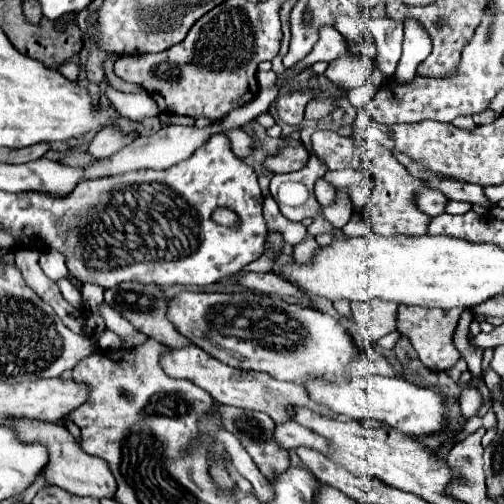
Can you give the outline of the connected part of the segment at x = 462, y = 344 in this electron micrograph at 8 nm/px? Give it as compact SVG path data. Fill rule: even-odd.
M465 309L460 317L460 323L458 323L458 331L454 335L454 345L456 349L460 351L462 359L468 363L468 371L472 373L472 377L480 377L482 373L482 351L480 349L474 349L470 343L468 343L467 334L470 323L473 321L473 315L470 309Z

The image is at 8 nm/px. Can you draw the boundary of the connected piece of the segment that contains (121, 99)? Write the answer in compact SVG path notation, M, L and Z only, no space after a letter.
M108 85L104 93L116 105L116 109L130 119L138 121L138 119L144 119L144 117L160 115L156 101L146 91L142 91L138 95L126 95L126 93L120 93L120 91L116 91L114 87Z

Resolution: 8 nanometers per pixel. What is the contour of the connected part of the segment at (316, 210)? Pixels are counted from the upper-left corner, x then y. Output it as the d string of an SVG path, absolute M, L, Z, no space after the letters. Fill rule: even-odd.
M314 153L308 157L308 163L306 163L306 169L300 169L296 173L288 173L288 175L274 175L272 181L270 181L270 195L274 197L274 201L278 203L282 215L290 221L302 221L304 217L313 218L313 223L307 228L307 232L314 237L330 233L332 237L340 239L344 237L342 231L334 229L332 225L326 220L320 217L320 205L316 203L316 197L314 197L314 181L318 181L318 177L322 177L326 173L326 165L322 165L318 161L318 157L314 157Z

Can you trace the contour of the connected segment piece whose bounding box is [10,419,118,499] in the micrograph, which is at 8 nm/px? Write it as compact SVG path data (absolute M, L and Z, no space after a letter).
M10 421L10 425L14 425L20 433L20 437L24 441L40 441L42 445L48 447L50 451L50 461L46 465L46 473L44 473L44 479L46 483L52 483L52 485L58 485L74 495L80 495L80 497L96 497L96 499L112 499L118 485L114 481L114 475L110 473L110 467L106 461L102 461L100 457L94 457L94 455L88 455L86 451L82 451L80 443L68 433L66 427L58 425L58 423L44 423L44 421Z

